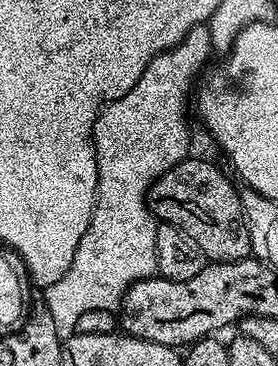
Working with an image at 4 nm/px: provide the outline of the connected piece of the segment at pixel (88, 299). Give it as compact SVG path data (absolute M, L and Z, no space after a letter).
M204 23L193 27L189 35L185 35L172 49L158 53L149 63L149 67L141 71L141 79L137 79L137 83L133 83L133 87L129 87L125 95L121 95L116 101L107 102L99 110L94 135L99 176L95 192L95 210L81 243L77 243L77 251L73 255L73 263L69 263L69 271L65 271L65 275L61 275L57 283L48 285L45 289L49 315L53 315L53 327L60 339L75 336L77 319L85 311L118 310L123 304L125 291L129 291L133 283L158 274L157 231L155 230L157 222L147 206L147 192L151 190L152 183L160 175L184 161L192 152L191 129L187 126L187 100L190 97L192 100L193 90L201 74L208 68L207 60L210 57L213 57L211 36L209 27Z

